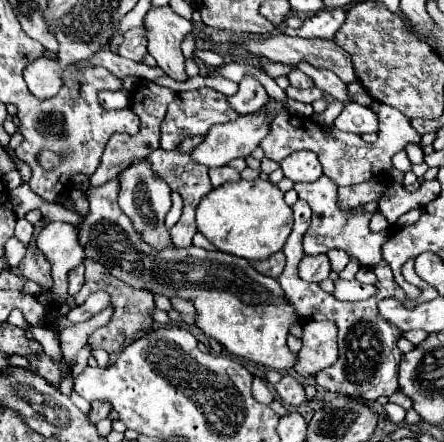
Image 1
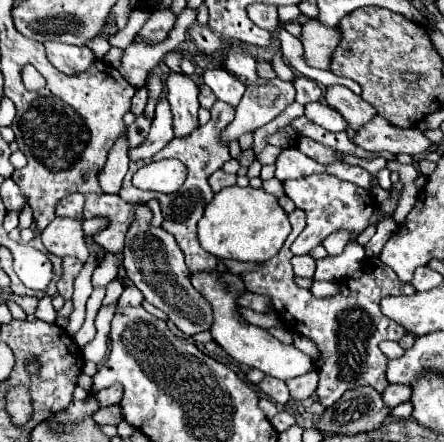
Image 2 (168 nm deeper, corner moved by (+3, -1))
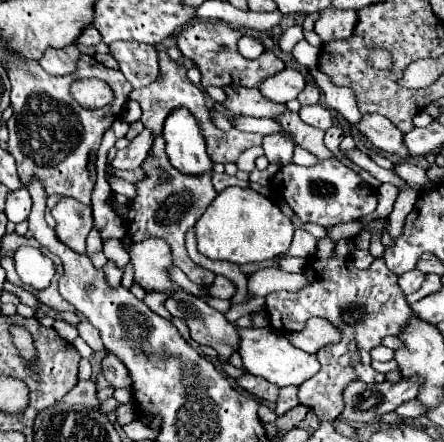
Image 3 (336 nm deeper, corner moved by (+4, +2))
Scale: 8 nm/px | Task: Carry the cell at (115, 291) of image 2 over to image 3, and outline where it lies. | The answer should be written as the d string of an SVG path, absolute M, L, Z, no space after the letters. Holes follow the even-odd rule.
M117 239L103 241L103 253L105 253L107 259L113 261L121 271L125 271L127 263L129 263L129 255L127 255L127 249L121 245L121 241L117 241Z

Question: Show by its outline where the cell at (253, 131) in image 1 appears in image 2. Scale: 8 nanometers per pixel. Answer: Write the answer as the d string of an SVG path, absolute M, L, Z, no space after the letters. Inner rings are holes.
M274 78L262 80L258 84L248 84L246 92L236 106L236 118L226 126L222 138L226 142L236 140L244 132L254 132L260 126L274 120L288 104L294 102L294 84Z

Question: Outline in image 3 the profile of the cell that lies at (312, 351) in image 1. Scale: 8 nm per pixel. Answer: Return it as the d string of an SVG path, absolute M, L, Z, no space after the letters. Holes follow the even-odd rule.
M295 385L283 387L283 389L279 391L279 399L277 399L275 413L277 413L277 415L283 415L287 409L295 407L295 405L299 403L299 397L297 397L297 393L299 393L299 387L295 387Z

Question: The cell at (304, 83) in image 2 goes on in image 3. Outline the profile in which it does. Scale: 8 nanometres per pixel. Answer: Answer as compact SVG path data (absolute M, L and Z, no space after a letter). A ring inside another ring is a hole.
M307 83L307 85L305 85L305 89L299 93L297 101L299 101L301 105L313 105L313 103L319 103L319 97L321 97L321 93L319 93L317 85Z

